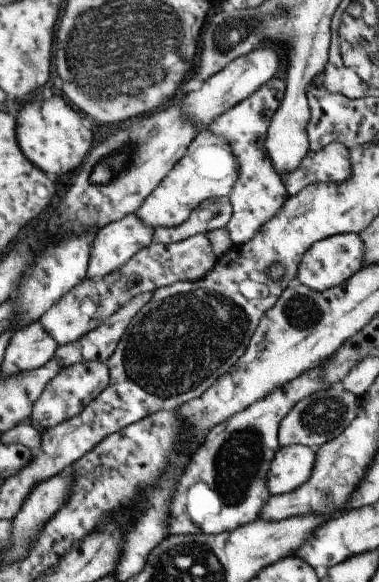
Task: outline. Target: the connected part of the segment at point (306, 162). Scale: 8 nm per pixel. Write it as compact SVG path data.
M329 143L319 151L308 150L298 169L281 173L286 194L295 195L312 184L343 183L349 179L349 153L343 143Z

